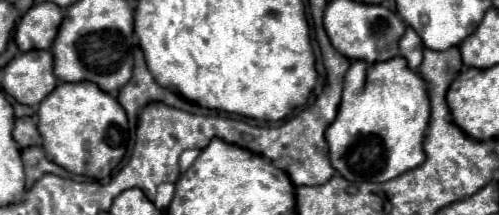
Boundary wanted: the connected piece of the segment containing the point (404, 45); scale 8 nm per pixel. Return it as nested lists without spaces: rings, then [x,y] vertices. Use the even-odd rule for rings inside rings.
[[[407,28],[405,36],[399,40],[399,54],[407,60],[411,70],[419,68],[419,64],[423,60],[423,50],[425,50],[425,46],[423,46],[421,38],[417,36],[417,32],[413,28]]]

